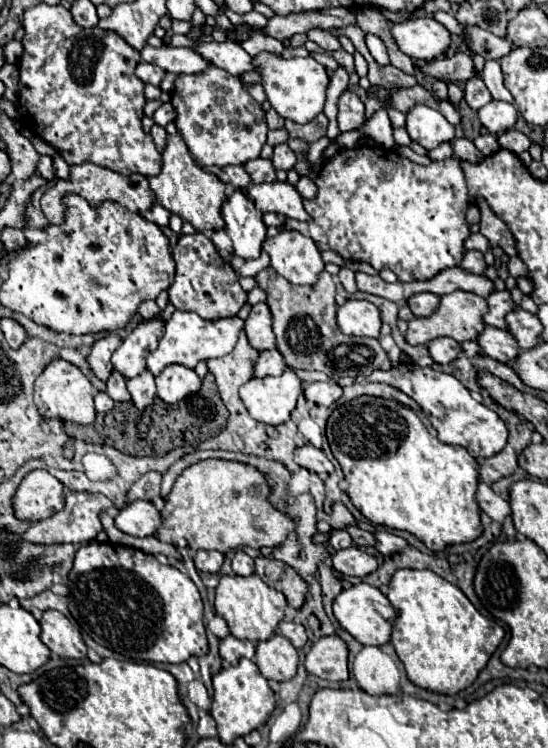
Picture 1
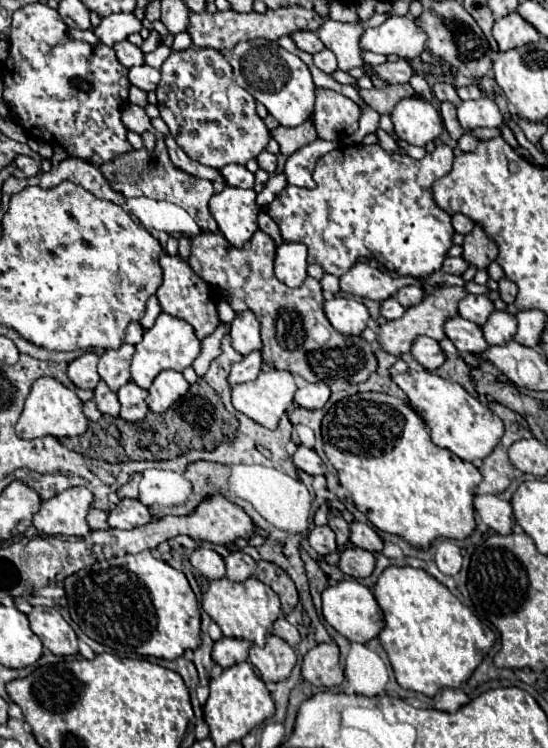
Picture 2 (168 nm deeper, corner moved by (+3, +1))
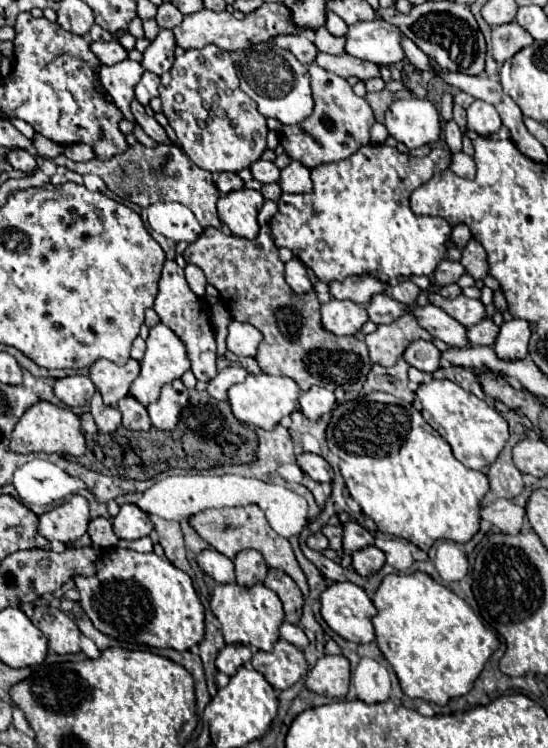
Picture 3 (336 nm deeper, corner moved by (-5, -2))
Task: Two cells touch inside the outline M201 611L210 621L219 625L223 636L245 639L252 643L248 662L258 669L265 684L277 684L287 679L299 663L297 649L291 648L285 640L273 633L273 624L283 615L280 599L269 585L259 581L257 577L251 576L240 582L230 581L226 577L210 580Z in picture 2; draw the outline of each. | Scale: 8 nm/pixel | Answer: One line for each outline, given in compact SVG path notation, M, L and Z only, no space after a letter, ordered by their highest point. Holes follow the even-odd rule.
M255 576L240 582L230 581L226 577L210 580L201 611L210 621L219 625L223 636L245 639L259 647L264 647L267 636L273 633L273 624L283 615L277 593Z
M274 633L267 636L264 647L252 644L248 660L258 669L265 684L277 684L287 679L299 661L297 649L291 648L285 640Z

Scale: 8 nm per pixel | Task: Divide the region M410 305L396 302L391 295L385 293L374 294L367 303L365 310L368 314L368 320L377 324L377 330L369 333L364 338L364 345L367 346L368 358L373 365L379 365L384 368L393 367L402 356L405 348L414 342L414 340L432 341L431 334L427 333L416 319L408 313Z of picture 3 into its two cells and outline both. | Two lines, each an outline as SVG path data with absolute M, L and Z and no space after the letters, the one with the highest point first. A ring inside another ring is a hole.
M385 293L374 294L367 303L365 310L368 314L368 320L377 325L384 325L394 322L395 319L403 314L407 314L410 305L396 302L391 295L387 296Z
M409 313L399 316L394 322L377 325L376 329L365 336L364 345L371 363L384 368L393 367L414 340L432 341L431 334Z

